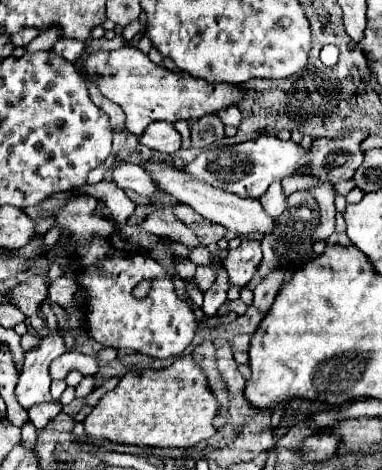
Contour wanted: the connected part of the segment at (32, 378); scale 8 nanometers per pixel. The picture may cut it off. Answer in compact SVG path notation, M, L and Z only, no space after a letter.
M57 329L55 333L47 333L41 343L25 355L25 365L17 383L17 401L23 409L29 409L37 403L53 403L49 393L51 377L49 377L49 363L65 353L63 331Z

